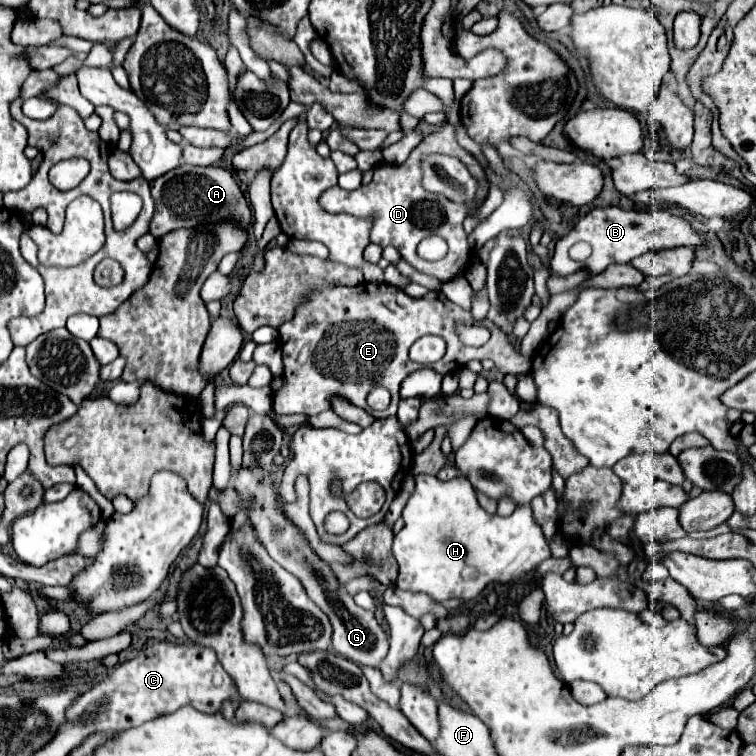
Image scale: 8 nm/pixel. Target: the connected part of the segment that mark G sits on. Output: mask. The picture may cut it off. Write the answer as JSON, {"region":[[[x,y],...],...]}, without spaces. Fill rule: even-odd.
{"region":[[[241,467],[241,471],[235,473],[235,477],[233,477],[233,487],[241,493],[241,497],[253,501],[251,521],[257,527],[257,535],[259,535],[263,547],[281,567],[285,567],[289,573],[293,573],[303,583],[309,597],[329,615],[331,625],[333,625],[331,649],[337,655],[341,655],[353,663],[361,663],[367,667],[379,667],[381,661],[387,657],[387,649],[389,649],[389,639],[387,639],[385,631],[377,623],[373,611],[367,611],[367,609],[361,609],[355,605],[353,597],[345,591],[345,587],[337,583],[329,565],[313,553],[305,535],[289,519],[285,519],[279,505],[275,503],[275,491],[271,487],[273,481],[275,481],[273,475],[267,469],[259,469],[259,467],[253,467],[253,469]]]}

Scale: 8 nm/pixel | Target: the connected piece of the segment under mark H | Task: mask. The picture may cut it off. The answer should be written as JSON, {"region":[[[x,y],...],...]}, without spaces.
{"region":[[[417,475],[415,483],[415,493],[409,497],[403,509],[405,527],[393,539],[393,555],[399,563],[397,579],[403,579],[403,589],[413,593],[427,593],[435,601],[469,601],[477,597],[489,583],[507,583],[511,579],[519,579],[531,573],[533,567],[543,559],[551,557],[551,547],[541,527],[535,523],[529,505],[517,507],[511,517],[491,517],[479,505],[475,489],[463,475],[457,475],[449,481],[439,481],[437,477],[429,475]]]}

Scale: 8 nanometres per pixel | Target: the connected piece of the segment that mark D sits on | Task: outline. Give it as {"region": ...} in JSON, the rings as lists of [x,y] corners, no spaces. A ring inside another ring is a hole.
{"region":[[[407,159],[399,167],[379,167],[373,173],[371,183],[361,185],[355,191],[345,191],[341,187],[331,187],[321,195],[321,205],[333,213],[351,213],[351,215],[375,215],[375,223],[371,229],[371,243],[381,247],[393,245],[401,257],[411,263],[415,269],[435,275],[441,281],[451,281],[453,275],[463,271],[469,265],[471,247],[467,245],[467,235],[463,231],[465,207],[457,203],[449,203],[445,197],[427,193],[421,187],[421,169],[417,159]],[[427,235],[441,235],[449,243],[449,253],[441,261],[425,261],[417,255],[417,245]]]}

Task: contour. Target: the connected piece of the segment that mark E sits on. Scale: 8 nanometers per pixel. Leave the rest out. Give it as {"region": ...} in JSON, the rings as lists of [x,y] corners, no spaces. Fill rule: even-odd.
{"region":[[[359,283],[355,287],[329,287],[329,289],[323,289],[321,293],[313,295],[305,305],[301,305],[297,309],[297,315],[287,321],[285,325],[279,327],[279,343],[281,343],[281,351],[283,351],[283,387],[273,393],[273,409],[281,415],[295,415],[295,413],[303,413],[303,415],[315,415],[315,413],[321,413],[321,411],[327,411],[329,409],[329,403],[327,399],[331,395],[341,395],[345,399],[349,399],[353,405],[365,409],[367,413],[371,413],[373,417],[389,417],[389,415],[395,415],[397,413],[397,403],[399,403],[399,385],[401,381],[417,371],[421,365],[419,363],[413,363],[409,359],[409,347],[419,339],[423,337],[425,333],[431,333],[431,335],[439,335],[445,339],[447,343],[447,351],[445,355],[441,357],[439,363],[433,363],[431,369],[435,369],[437,373],[441,375],[447,375],[447,373],[453,373],[461,367],[465,367],[471,359],[491,359],[495,363],[495,367],[501,371],[501,373],[529,373],[531,369],[531,357],[523,357],[511,339],[505,339],[505,335],[501,335],[501,331],[497,331],[497,327],[493,327],[493,323],[489,323],[489,319],[483,319],[479,321],[481,325],[489,327],[491,331],[491,339],[481,345],[481,347],[467,347],[459,341],[457,333],[455,333],[455,321],[457,317],[461,319],[461,323],[475,323],[473,315],[469,309],[463,309],[459,305],[455,305],[453,301],[447,299],[447,295],[443,291],[429,291],[427,295],[415,299],[415,297],[409,297],[407,293],[403,293],[399,287],[395,285],[389,285],[389,283]],[[379,385],[379,387],[385,387],[389,393],[391,393],[391,403],[385,411],[373,411],[369,405],[367,405],[367,395],[369,391]]]}

